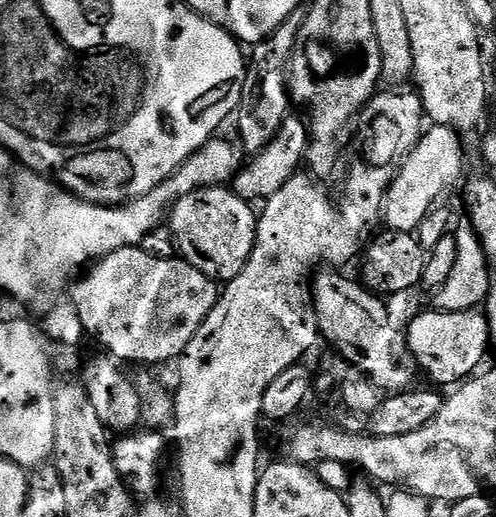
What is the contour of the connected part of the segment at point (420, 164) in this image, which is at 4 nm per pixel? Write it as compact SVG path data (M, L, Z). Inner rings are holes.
M434 125L423 132L414 150L398 166L398 174L386 192L386 201L382 204L381 220L386 221L385 228L392 233L414 233L418 224L439 204L445 193L459 188L464 181L462 173L463 144L459 134L446 125Z

